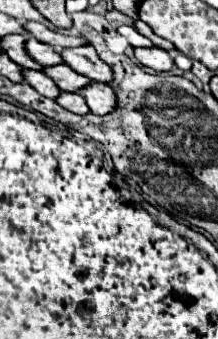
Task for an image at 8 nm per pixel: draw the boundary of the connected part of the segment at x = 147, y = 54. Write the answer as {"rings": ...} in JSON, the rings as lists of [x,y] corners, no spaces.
{"rings":[[[151,47],[151,49],[135,49],[135,57],[141,65],[151,67],[153,71],[171,71],[175,67],[171,55],[159,47]]]}

